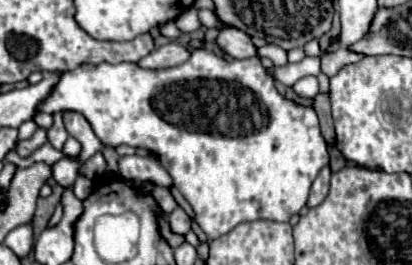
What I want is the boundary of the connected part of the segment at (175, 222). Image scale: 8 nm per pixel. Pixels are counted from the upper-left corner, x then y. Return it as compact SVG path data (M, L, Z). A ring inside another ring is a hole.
M177 207L173 213L169 213L169 225L175 233L185 235L191 229L191 217L181 207Z

